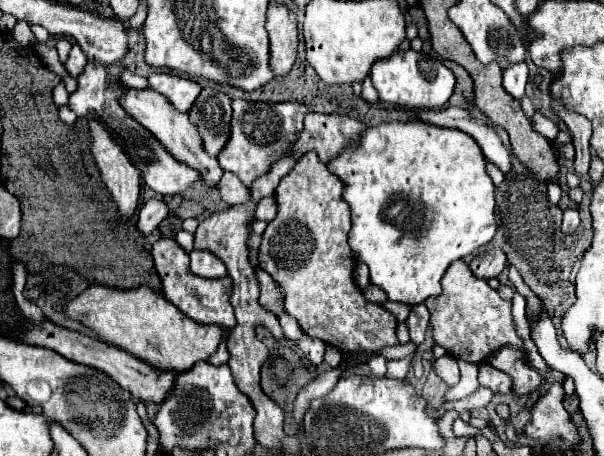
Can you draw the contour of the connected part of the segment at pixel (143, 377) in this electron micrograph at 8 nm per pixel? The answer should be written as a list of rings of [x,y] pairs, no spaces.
[[[26,321],[26,323],[28,323],[28,331],[20,337],[22,341],[32,343],[32,345],[40,345],[40,347],[48,347],[48,349],[60,353],[62,357],[74,361],[74,363],[82,363],[82,365],[88,365],[88,367],[94,367],[94,369],[106,373],[112,381],[116,381],[122,389],[130,391],[132,397],[136,397],[140,401],[160,403],[166,397],[168,389],[172,389],[172,381],[174,381],[176,373],[156,371],[150,365],[144,365],[142,361],[136,361],[132,355],[122,353],[122,349],[110,347],[110,345],[106,345],[102,341],[96,341],[96,339],[84,335],[84,333],[58,327],[58,325],[50,323],[50,321],[44,321],[42,327],[34,327],[30,321]]]

